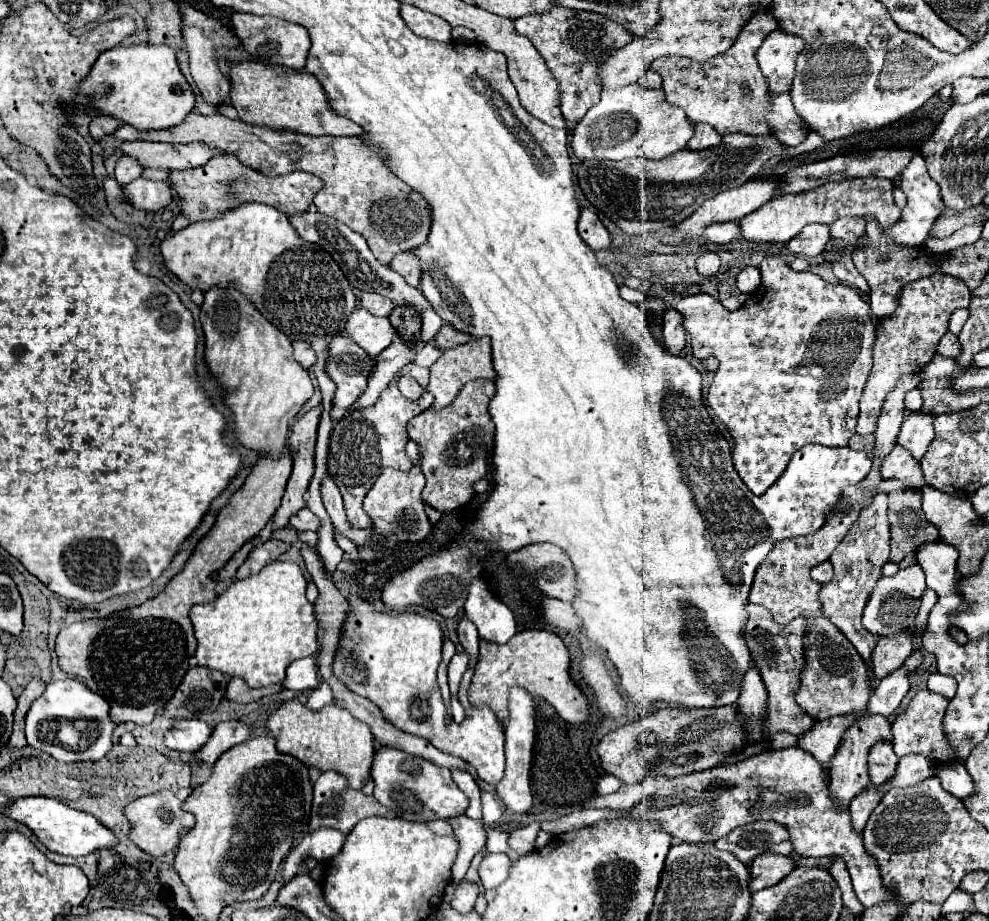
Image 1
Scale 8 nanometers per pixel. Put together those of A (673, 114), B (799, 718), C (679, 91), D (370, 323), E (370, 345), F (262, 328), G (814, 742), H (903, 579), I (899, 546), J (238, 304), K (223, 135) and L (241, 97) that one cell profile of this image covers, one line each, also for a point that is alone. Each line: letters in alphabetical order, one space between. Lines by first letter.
A
B
C
D E
F J
G
H
I
K
L

